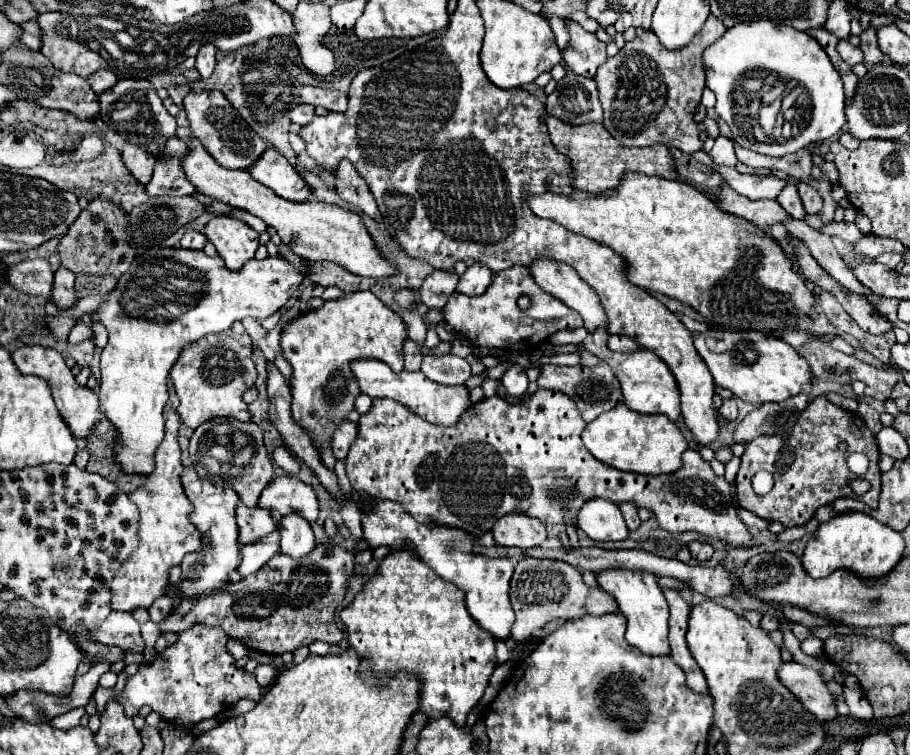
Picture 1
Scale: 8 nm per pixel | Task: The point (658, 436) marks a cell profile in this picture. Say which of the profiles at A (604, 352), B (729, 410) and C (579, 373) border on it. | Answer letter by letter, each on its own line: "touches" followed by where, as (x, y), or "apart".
A: touches (648, 413)
B: apart
C: touches (604, 412)

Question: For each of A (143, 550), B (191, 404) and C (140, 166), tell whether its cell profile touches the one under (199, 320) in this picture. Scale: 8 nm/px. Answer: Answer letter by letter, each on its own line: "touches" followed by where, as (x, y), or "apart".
A: touches (164, 427)
B: touches (193, 343)
C: apart

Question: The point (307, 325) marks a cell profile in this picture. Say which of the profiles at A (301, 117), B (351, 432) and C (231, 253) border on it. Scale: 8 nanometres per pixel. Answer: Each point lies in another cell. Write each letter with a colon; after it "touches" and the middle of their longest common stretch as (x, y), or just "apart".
A: apart
B: touches (336, 429)
C: apart

